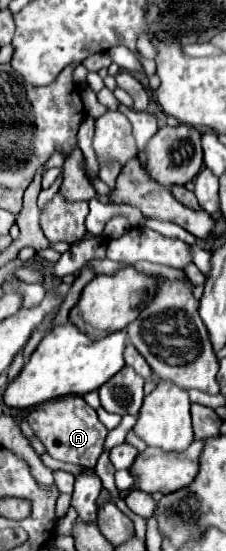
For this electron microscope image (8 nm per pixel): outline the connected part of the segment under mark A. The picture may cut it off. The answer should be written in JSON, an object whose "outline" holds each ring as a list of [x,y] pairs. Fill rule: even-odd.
{"outline":[[[67,396],[51,400],[47,404],[39,404],[29,412],[27,422],[51,458],[85,468],[95,468],[97,458],[103,452],[107,428],[99,422],[97,412],[81,396]]]}

